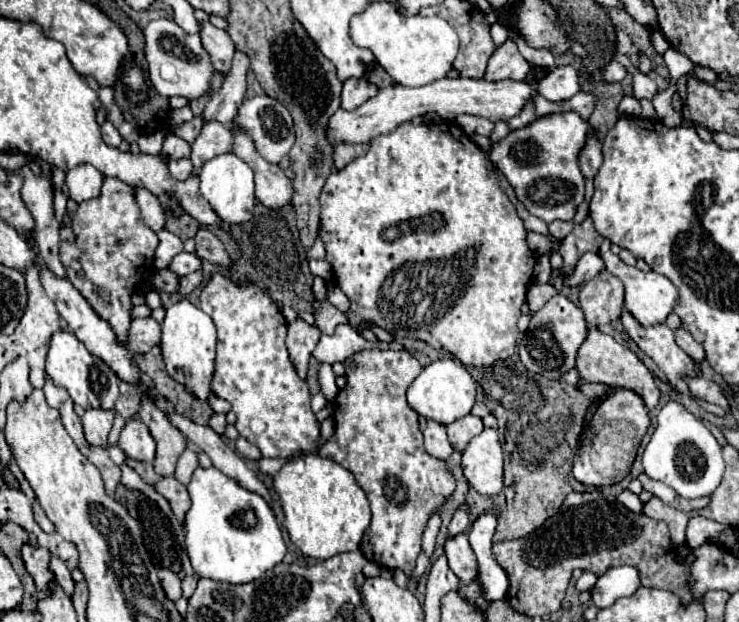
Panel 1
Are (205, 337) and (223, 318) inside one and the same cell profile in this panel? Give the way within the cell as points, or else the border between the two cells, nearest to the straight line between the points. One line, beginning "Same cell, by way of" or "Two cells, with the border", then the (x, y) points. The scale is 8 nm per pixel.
Two cells, with the border (199, 306), (200, 310), (203, 310), (212, 318), (217, 328), (217, 356), (214, 377), (212, 378), (212, 390), (214, 391)

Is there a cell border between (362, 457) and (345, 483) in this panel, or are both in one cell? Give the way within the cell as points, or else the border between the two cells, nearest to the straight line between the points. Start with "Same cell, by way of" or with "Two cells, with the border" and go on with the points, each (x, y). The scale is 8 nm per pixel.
Two cells, with the border (317, 453), (324, 458), (334, 460), (340, 466), (350, 470), (370, 501), (371, 522), (360, 542), (359, 550)

